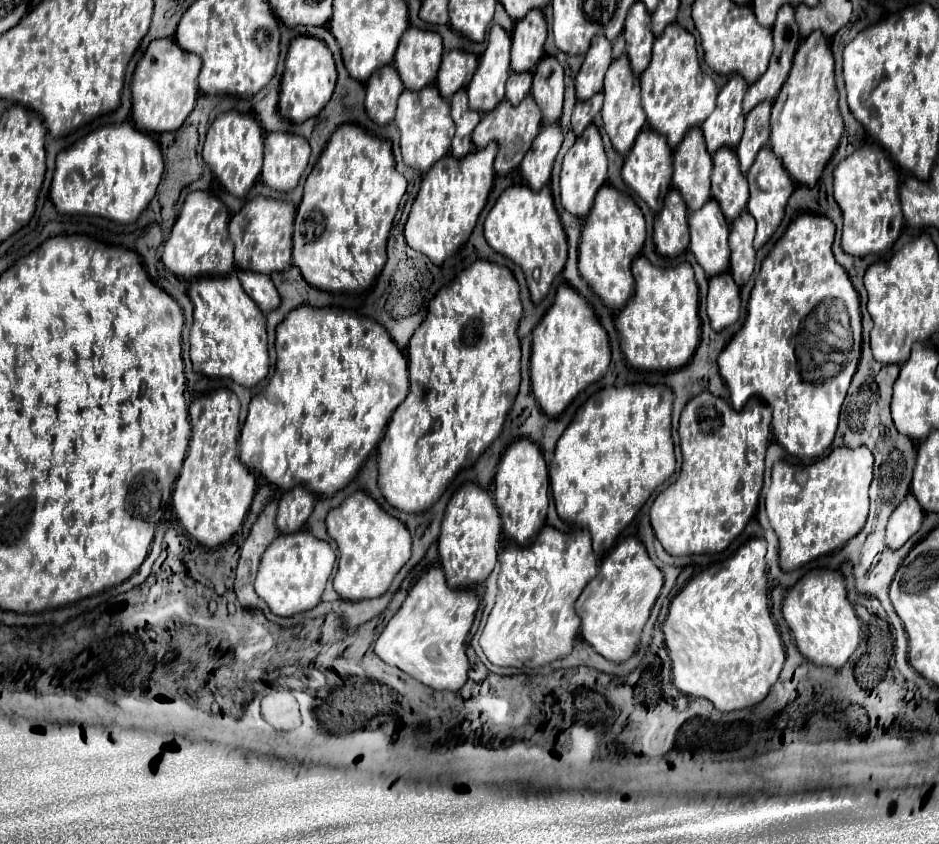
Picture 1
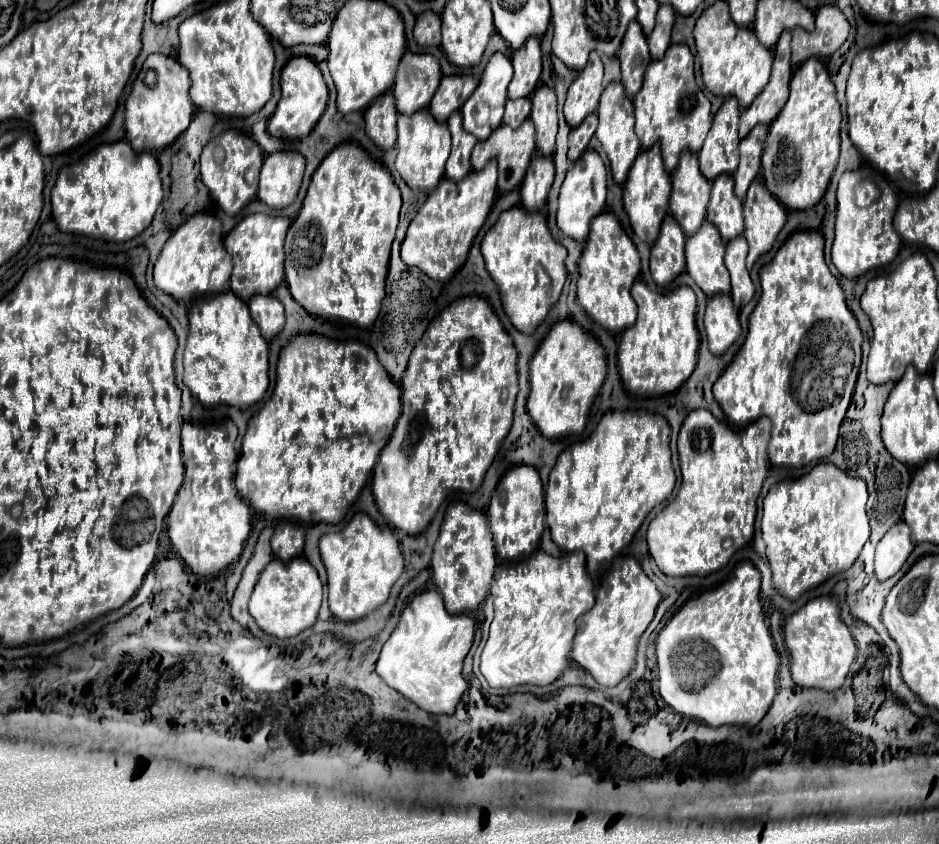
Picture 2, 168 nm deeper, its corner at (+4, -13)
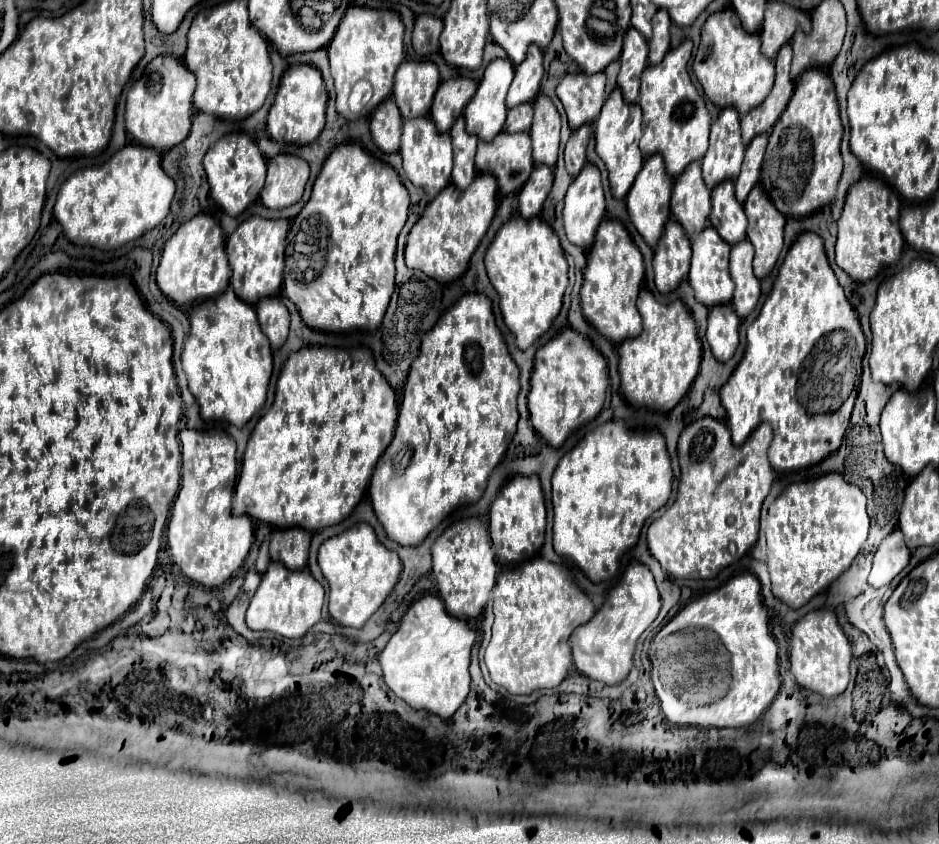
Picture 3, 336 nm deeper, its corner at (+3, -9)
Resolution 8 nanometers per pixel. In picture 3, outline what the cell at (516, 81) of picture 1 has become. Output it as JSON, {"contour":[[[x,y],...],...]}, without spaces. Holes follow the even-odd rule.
{"contour":[[[525,102],[519,104],[517,108],[511,108],[507,112],[507,120],[505,120],[505,130],[507,132],[527,132],[531,128],[531,118],[533,118],[533,104]]]}

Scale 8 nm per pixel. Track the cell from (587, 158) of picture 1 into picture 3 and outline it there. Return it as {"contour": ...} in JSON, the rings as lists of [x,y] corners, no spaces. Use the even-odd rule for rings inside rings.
{"contour":[[[585,164],[565,194],[563,222],[567,238],[581,248],[589,248],[603,216],[605,194],[601,186],[601,172],[595,164]]]}

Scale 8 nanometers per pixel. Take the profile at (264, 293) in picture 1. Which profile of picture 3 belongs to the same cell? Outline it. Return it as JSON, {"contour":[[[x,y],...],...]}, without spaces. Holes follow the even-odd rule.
{"contour":[[[267,296],[257,302],[257,320],[263,334],[269,338],[271,348],[277,350],[289,334],[289,310],[275,296]]]}

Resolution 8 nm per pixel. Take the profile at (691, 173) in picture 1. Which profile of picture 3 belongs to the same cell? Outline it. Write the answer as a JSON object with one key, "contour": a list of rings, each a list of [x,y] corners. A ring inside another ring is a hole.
{"contour":[[[691,162],[673,184],[671,214],[685,228],[687,236],[697,236],[707,226],[711,210],[709,188],[701,176],[701,162]]]}

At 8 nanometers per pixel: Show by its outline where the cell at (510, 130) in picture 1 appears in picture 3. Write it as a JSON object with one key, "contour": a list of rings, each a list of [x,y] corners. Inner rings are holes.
{"contour":[[[499,132],[491,142],[479,142],[475,168],[479,172],[491,172],[499,182],[503,196],[519,192],[533,170],[531,136],[529,132],[509,134]]]}

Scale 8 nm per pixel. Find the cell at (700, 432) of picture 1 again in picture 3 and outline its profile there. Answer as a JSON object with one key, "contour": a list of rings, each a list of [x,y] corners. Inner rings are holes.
{"contour":[[[711,416],[685,426],[677,446],[681,464],[677,500],[647,530],[649,552],[673,578],[713,578],[757,542],[761,504],[773,482],[767,460],[771,440],[769,422],[761,422],[741,446],[731,442],[725,422]],[[731,542],[737,546],[735,556],[729,552]]]}

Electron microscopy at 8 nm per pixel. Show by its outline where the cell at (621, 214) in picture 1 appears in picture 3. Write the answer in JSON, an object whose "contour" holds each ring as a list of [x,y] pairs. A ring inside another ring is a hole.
{"contour":[[[603,220],[597,228],[595,242],[587,252],[587,266],[583,270],[581,308],[583,316],[611,342],[623,342],[625,338],[641,332],[641,316],[635,308],[635,300],[645,276],[643,256],[627,230],[615,220]]]}

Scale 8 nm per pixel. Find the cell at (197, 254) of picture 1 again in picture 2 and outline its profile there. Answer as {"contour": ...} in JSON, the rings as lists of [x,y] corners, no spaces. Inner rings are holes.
{"contour":[[[212,214],[190,216],[164,244],[156,264],[154,264],[154,284],[164,294],[178,302],[186,302],[196,294],[216,294],[222,292],[232,274],[232,260],[224,248],[222,222]]]}

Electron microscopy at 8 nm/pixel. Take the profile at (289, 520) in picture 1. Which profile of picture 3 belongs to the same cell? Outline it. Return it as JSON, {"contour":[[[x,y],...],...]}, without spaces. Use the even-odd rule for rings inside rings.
{"contour":[[[287,528],[287,530],[275,530],[271,534],[271,560],[283,562],[291,570],[305,568],[307,554],[309,554],[309,542],[311,532],[303,528]]]}

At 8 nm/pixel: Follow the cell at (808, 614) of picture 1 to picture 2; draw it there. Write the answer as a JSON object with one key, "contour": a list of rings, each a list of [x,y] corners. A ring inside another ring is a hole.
{"contour":[[[832,596],[810,600],[796,614],[792,614],[784,626],[784,640],[792,656],[792,680],[802,688],[820,688],[834,692],[842,688],[850,664],[856,658],[856,642],[848,626],[840,620],[838,602]]]}

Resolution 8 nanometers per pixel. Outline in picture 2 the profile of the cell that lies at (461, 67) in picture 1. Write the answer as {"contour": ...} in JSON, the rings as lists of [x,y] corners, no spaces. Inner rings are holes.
{"contour":[[[444,76],[434,100],[430,102],[430,112],[438,122],[446,122],[448,116],[462,108],[468,96],[476,90],[478,80],[474,76]]]}

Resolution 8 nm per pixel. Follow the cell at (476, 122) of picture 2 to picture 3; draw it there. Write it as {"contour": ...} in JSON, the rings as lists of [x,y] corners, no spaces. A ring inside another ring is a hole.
{"contour":[[[495,58],[485,68],[475,96],[465,106],[467,132],[481,140],[491,140],[503,130],[507,116],[505,96],[513,74],[513,62],[509,58]]]}

